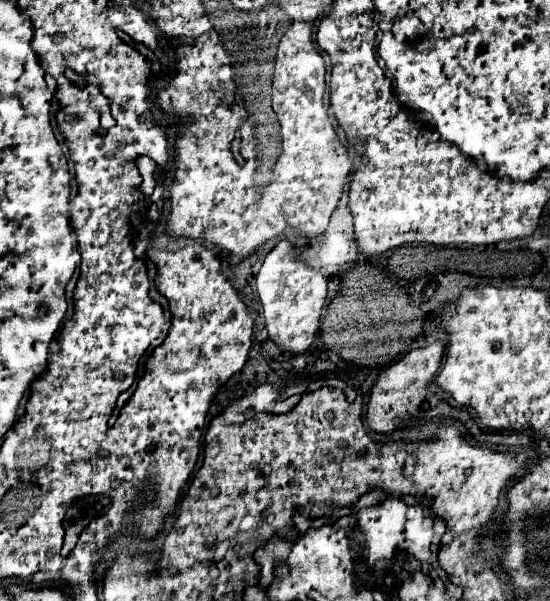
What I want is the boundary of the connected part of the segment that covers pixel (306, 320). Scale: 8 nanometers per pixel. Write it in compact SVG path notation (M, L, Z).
M281 241L263 261L257 275L257 291L263 303L269 339L283 351L303 355L320 330L322 310L327 299L327 279L301 263L289 241Z

